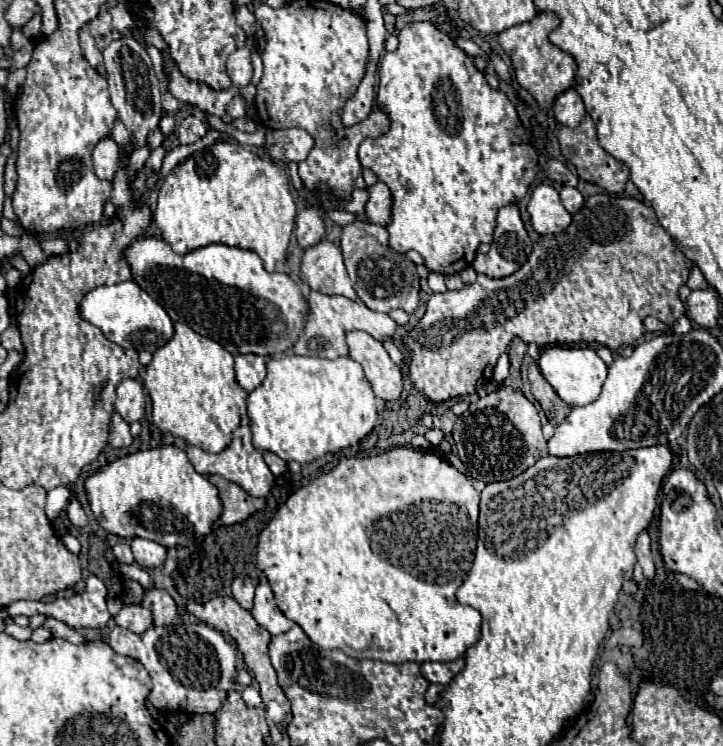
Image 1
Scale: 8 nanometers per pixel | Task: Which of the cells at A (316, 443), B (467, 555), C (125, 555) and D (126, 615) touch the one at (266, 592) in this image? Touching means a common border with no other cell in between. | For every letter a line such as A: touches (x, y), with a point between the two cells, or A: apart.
A: apart
B: touches (277, 602)
C: apart
D: apart

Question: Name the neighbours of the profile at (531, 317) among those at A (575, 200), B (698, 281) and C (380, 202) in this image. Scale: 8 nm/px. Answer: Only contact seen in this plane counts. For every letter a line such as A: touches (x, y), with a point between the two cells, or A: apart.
A: touches (581, 207)
B: touches (688, 275)
C: apart

